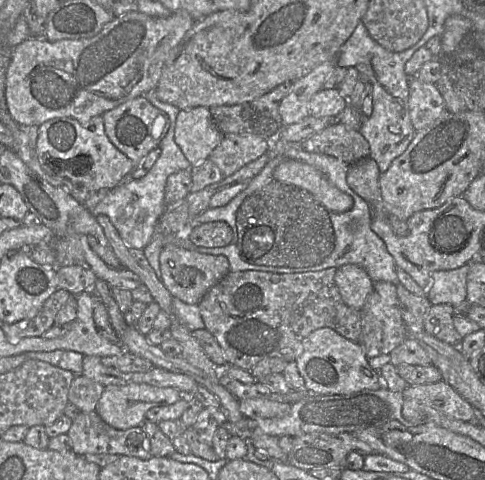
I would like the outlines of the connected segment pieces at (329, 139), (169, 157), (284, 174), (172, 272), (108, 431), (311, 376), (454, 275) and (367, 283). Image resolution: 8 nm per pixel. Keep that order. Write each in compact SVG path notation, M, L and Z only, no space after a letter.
M334 122L299 145L307 152L324 152L348 165L370 156L370 145L359 130Z
M155 89L141 96L146 98L153 106L165 112L169 117L169 130L158 146L161 153L145 176L139 179L132 179L131 172L126 174L123 178L123 182L115 188L110 189L106 197L90 212L92 212L95 217L98 215L108 216L122 240L129 247L143 250L158 230L159 219L165 211L164 196L168 177L181 170L190 170L192 165L174 139L175 123L180 109L160 101L156 96Z
M288 159L279 164L274 172L275 181L296 186L312 194L329 212L343 213L353 207L353 198L332 185L328 179L315 167L293 159Z
M169 243L162 249L159 263L160 280L174 298L186 304L198 304L205 294L230 272L229 262L225 256L202 254L175 243Z
M96 411L80 412L67 435L71 439L71 450L77 455L152 457L150 440L141 426L118 430L104 422Z
M329 327L317 329L305 337L296 365L310 394L350 394L361 390L377 390L383 386L380 371L369 365L369 359L359 342L341 336Z
M469 264L452 270L440 270L432 273L431 283L426 296L432 305L459 305L467 299L467 275Z
M355 264L337 268L335 283L346 305L361 310L373 291L374 282L367 272Z

